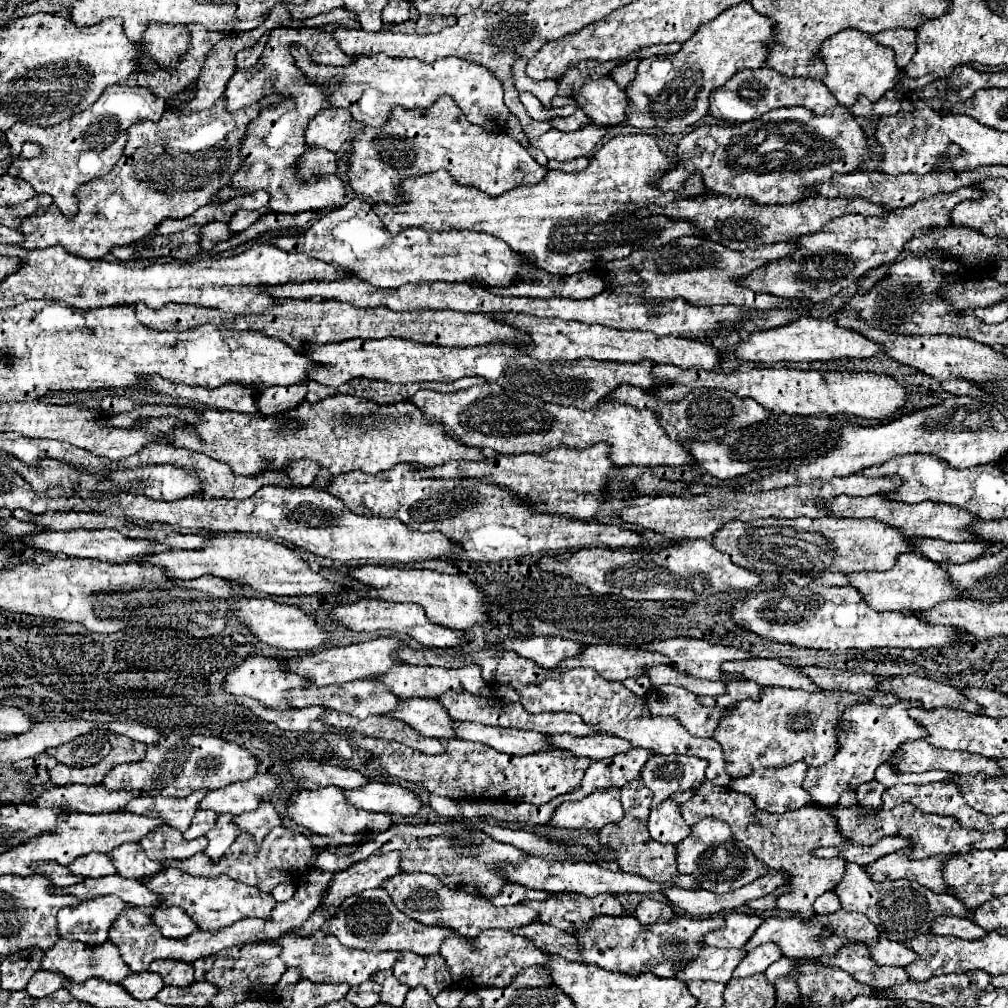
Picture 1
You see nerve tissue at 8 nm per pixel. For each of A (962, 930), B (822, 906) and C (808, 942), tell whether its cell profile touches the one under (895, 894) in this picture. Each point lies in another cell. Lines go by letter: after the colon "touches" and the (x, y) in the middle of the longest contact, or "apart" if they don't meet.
A: touches (948, 915)
B: touches (838, 898)
C: touches (866, 916)

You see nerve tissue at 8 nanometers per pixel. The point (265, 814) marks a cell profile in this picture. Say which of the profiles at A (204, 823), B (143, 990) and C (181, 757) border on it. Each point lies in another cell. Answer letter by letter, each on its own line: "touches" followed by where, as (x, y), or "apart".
A: apart
B: apart
C: apart

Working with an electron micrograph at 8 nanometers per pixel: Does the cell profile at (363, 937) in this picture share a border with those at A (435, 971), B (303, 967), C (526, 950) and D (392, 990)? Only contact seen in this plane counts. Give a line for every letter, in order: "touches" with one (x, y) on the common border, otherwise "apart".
A: touches (417, 953)
B: touches (354, 947)
C: touches (443, 940)
D: apart

